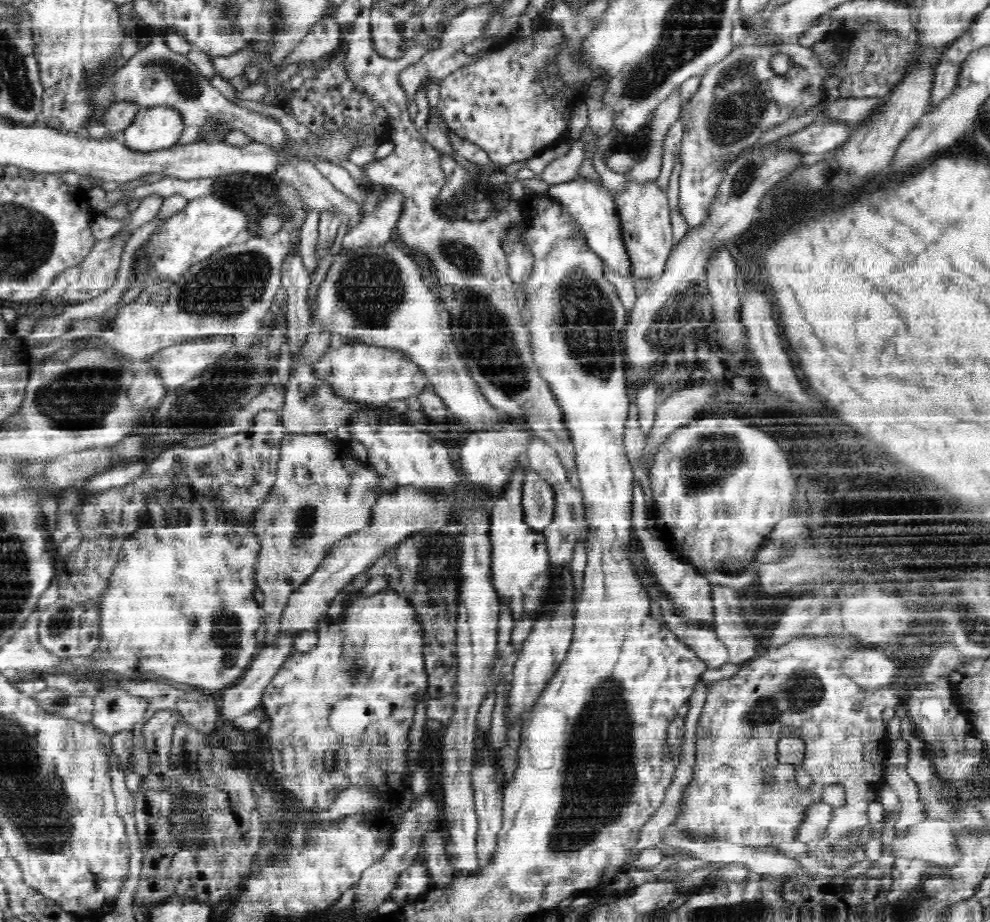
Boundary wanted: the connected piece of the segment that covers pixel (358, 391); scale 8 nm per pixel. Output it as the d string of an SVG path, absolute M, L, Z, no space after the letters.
M342 344L338 348L328 348L308 365L313 378L327 386L335 398L376 410L390 399L417 396L419 390L428 385L420 376L418 365L394 347Z

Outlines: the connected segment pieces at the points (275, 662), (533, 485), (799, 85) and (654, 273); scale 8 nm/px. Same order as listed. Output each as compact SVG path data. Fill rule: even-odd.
M280 634L280 638L278 638L276 644L272 644L270 648L260 649L248 668L243 672L240 680L220 692L222 694L222 706L218 708L220 720L224 720L224 722L233 721L238 716L248 714L248 712L256 707L260 708L266 688L271 684L284 659L290 652L293 652L292 644L290 644L292 640L290 638L292 636Z
M528 466L523 484L524 514L532 531L543 532L552 524L556 510L556 488L532 467Z
M798 42L776 44L776 46L758 46L756 44L746 47L736 47L732 50L731 54L728 55L719 64L716 64L709 72L706 72L702 76L702 82L699 90L694 95L694 100L688 105L684 105L681 110L681 119L684 123L686 132L683 136L683 140L680 146L680 159L682 160L682 170L679 178L679 206L681 214L684 216L688 226L697 225L701 218L704 216L705 210L708 209L708 204L714 196L713 192L716 190L717 184L721 179L721 170L726 166L721 166L721 158L724 153L735 153L745 146L753 145L761 137L761 133L764 133L768 128L774 127L779 123L786 121L791 117L791 113L805 112L812 106L818 104L824 97L826 91L822 88L823 80L826 79L824 69L819 64L819 58L814 53L812 47L806 47L800 45Z
M628 181L626 190L616 199L615 204L620 215L624 244L632 261L631 276L636 280L659 277L674 244L667 194L658 188L656 181L646 186Z

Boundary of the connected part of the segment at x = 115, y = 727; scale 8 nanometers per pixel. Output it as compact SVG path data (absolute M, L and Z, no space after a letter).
M110 688L93 698L92 726L112 739L144 722L147 702Z

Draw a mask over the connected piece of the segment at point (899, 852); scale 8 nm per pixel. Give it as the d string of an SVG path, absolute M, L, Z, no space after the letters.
M924 817L904 830L896 830L890 842L882 846L880 854L890 854L894 858L920 856L936 865L953 866L959 859L958 852L950 846L950 830L953 828L947 820Z

